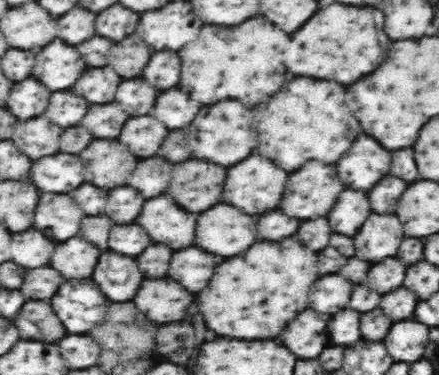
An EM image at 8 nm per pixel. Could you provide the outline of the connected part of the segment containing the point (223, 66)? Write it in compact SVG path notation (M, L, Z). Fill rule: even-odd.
M253 19L233 27L205 25L199 37L179 51L183 65L179 89L201 103L217 103L225 99L261 103L287 81L279 47L285 47L289 39L291 37L281 31L279 25L271 21L267 23L265 19Z

